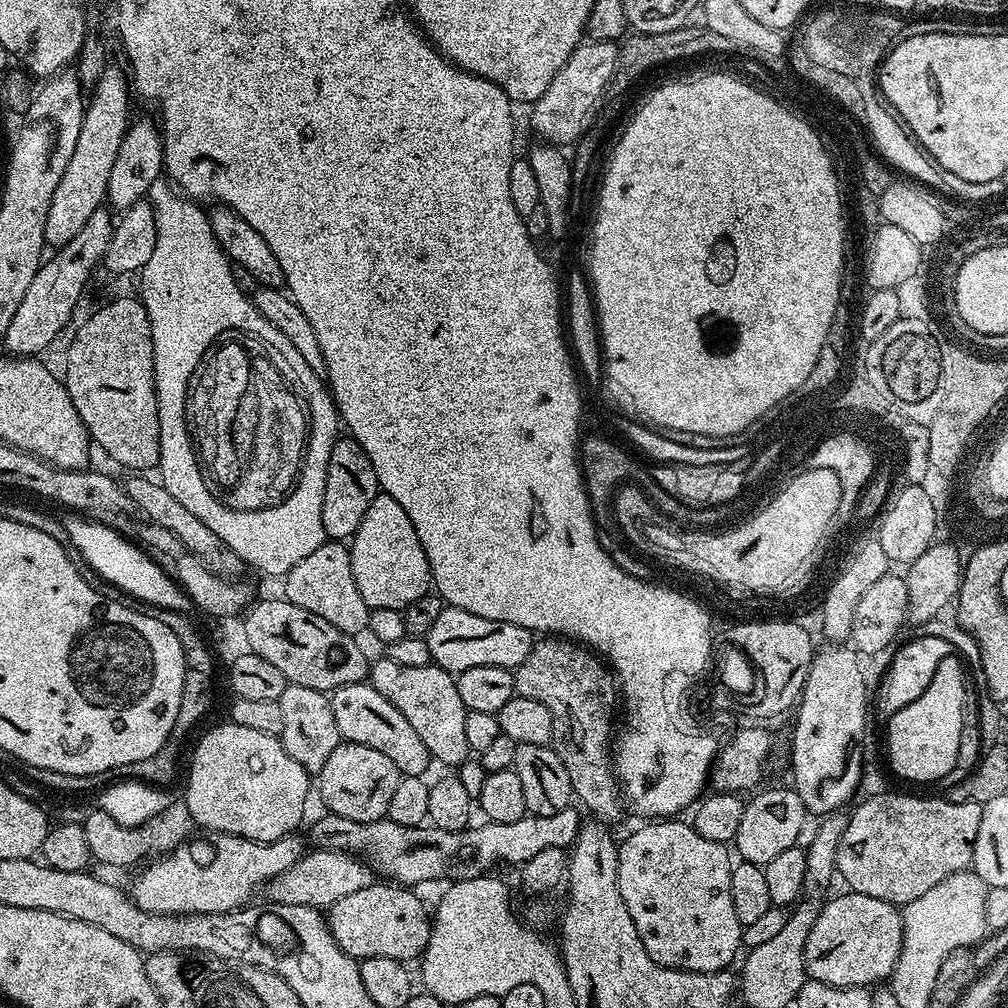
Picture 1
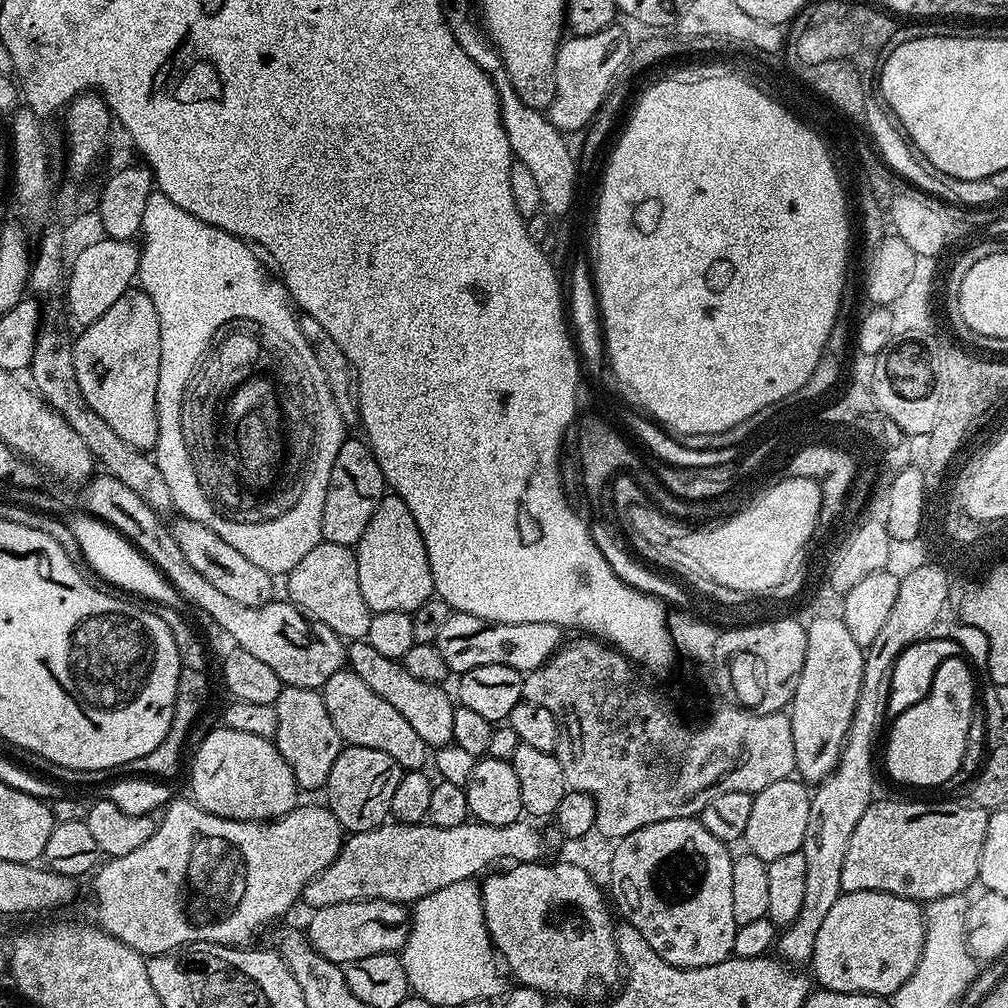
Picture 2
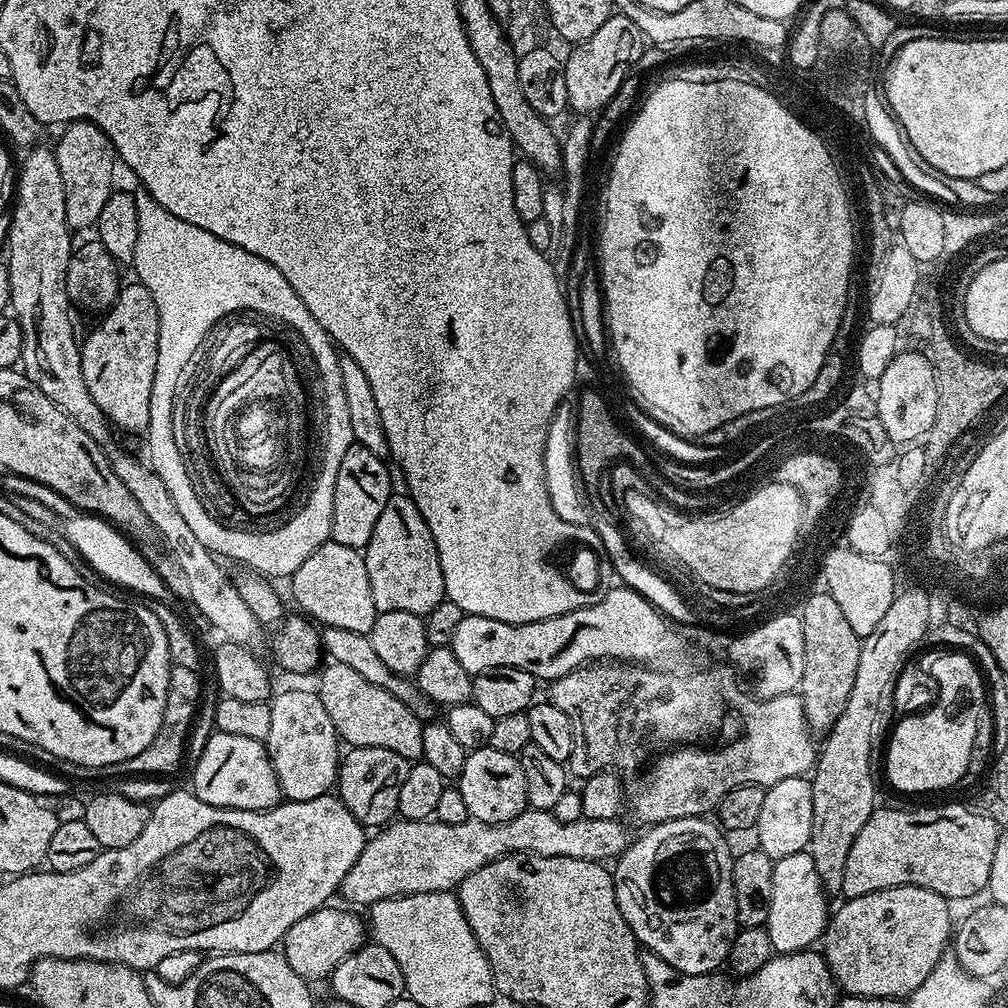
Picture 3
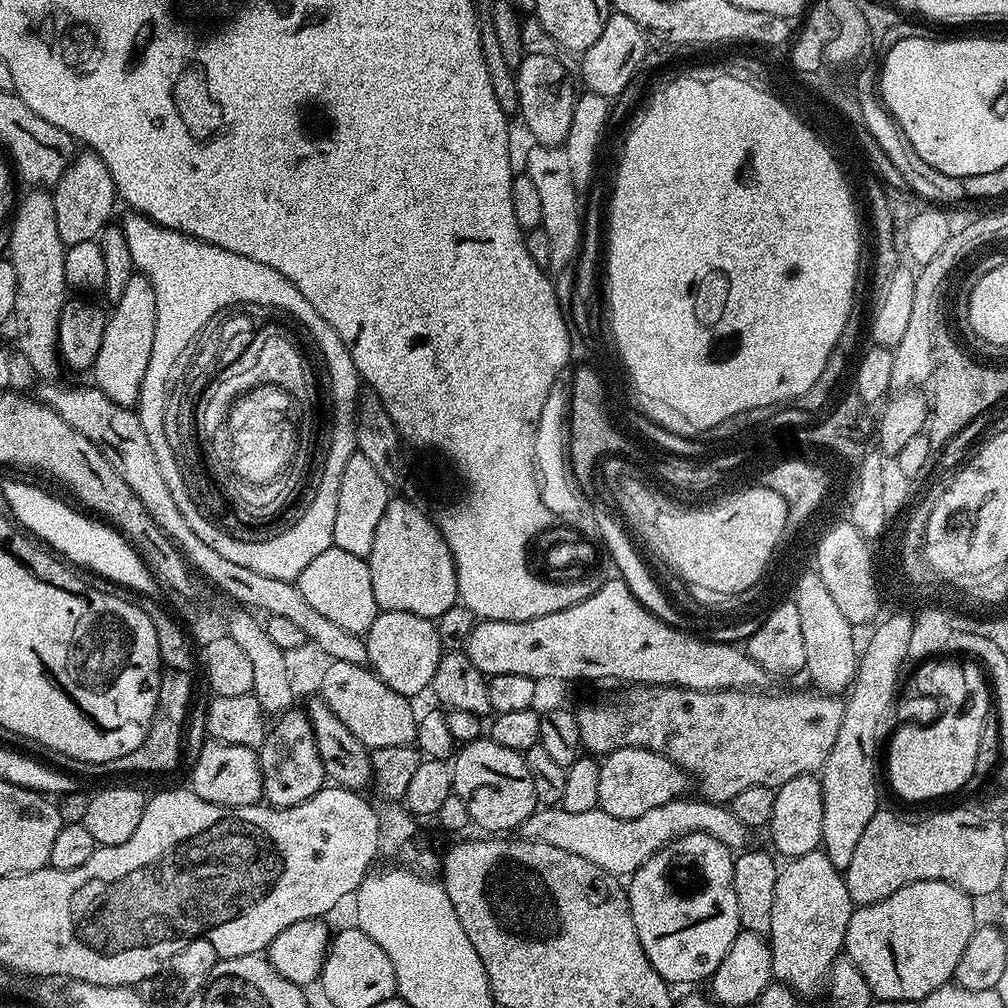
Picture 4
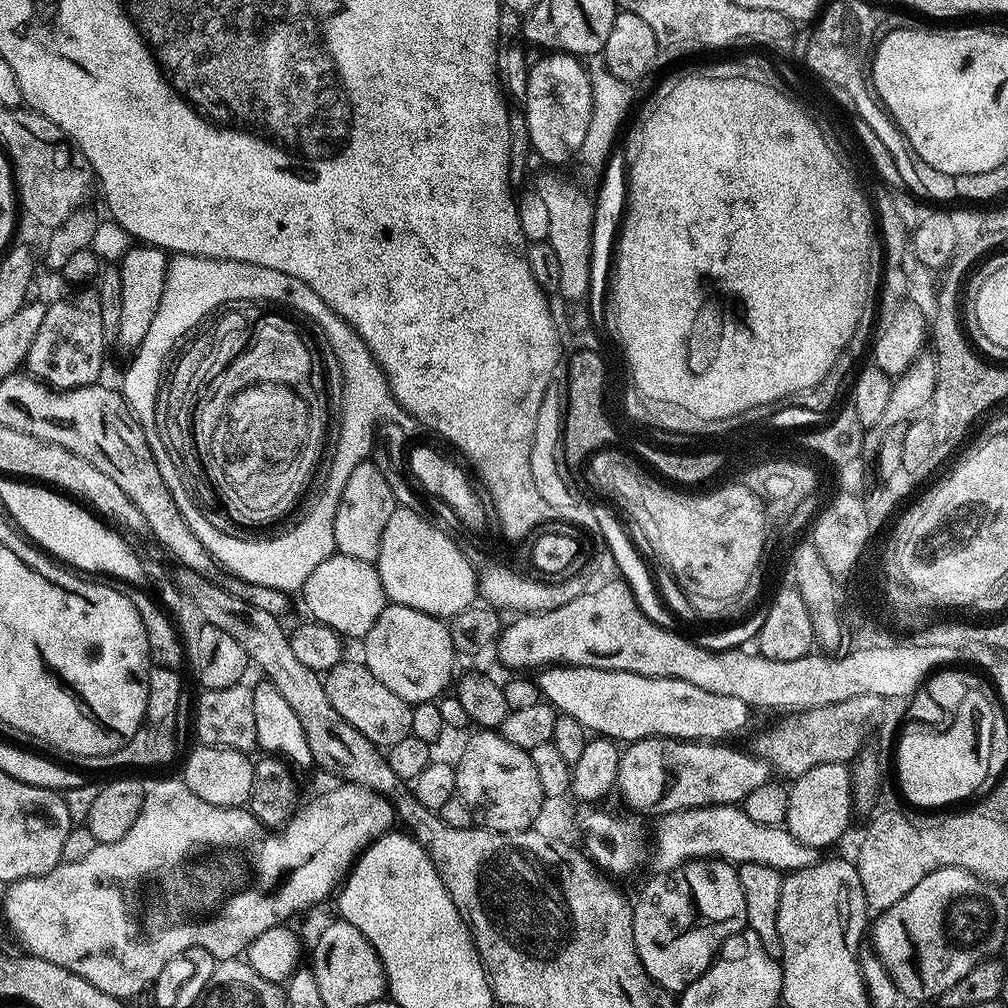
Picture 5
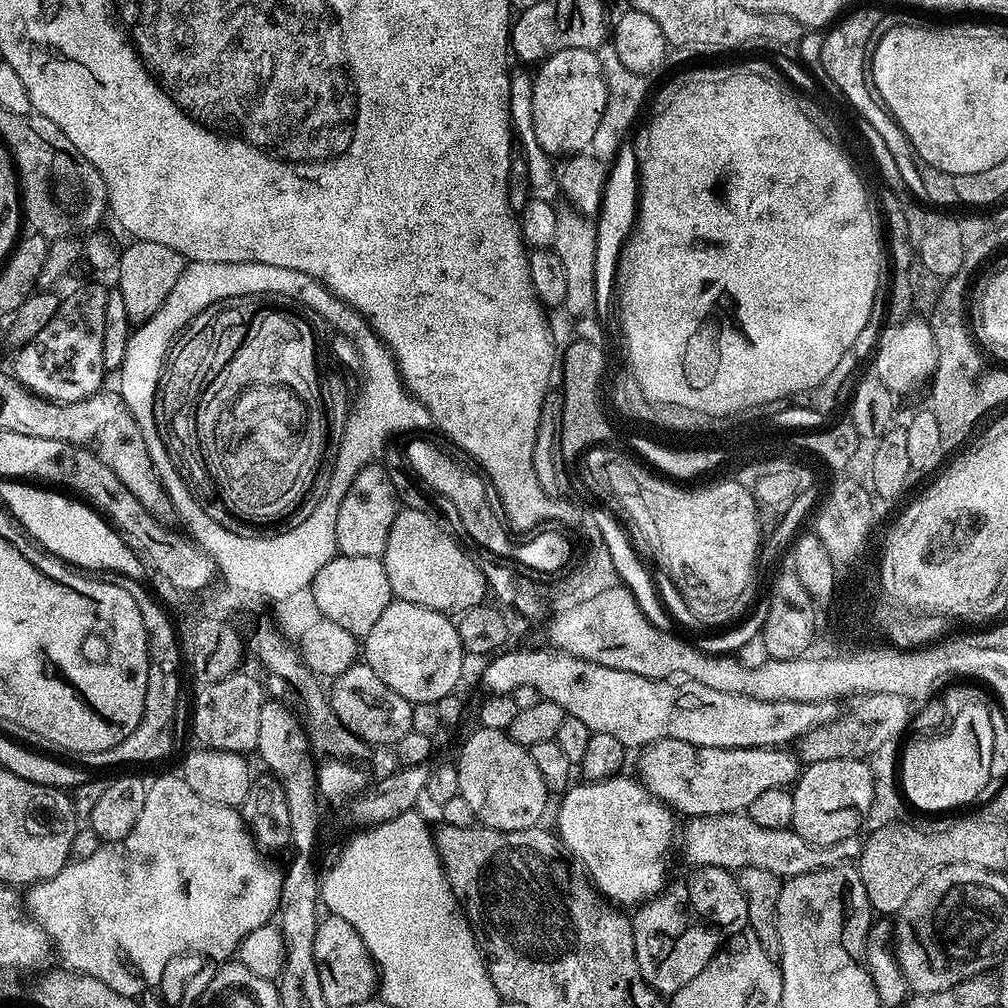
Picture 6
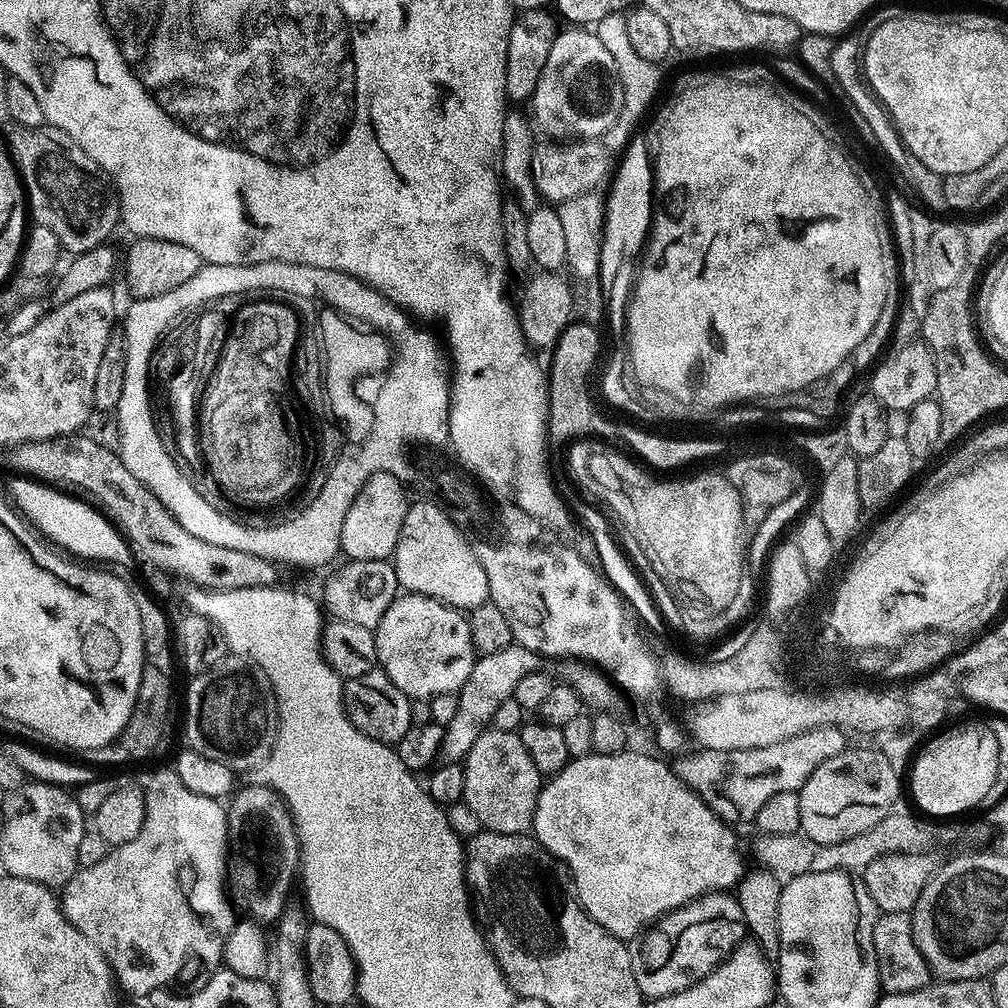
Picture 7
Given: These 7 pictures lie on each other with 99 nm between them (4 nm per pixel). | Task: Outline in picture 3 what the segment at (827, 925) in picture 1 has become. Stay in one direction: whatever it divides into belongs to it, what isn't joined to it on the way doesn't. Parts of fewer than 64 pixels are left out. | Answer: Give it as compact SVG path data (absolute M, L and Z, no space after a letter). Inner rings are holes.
M894 886L850 896L840 909L831 913L822 937L822 955L830 966L837 985L850 996L873 996L894 1000L907 998L926 978L934 966L946 955L954 936L954 920L949 901L922 886Z

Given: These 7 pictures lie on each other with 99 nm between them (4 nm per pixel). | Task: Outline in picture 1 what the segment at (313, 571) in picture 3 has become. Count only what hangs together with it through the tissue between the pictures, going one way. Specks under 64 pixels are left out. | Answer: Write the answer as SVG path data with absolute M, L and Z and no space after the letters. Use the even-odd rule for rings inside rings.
M325 542L322 546L318 546L314 554L302 558L298 566L289 570L288 575L283 577L282 584L284 584L283 599L294 602L294 606L302 606L302 610L310 610L310 614L318 614L318 618L326 618L330 626L338 626L338 630L342 630L347 636L356 638L359 637L359 632L362 634L368 632L370 610L366 602L362 602L362 594L358 594L358 585L354 582L354 570L350 566L350 554L343 543Z

